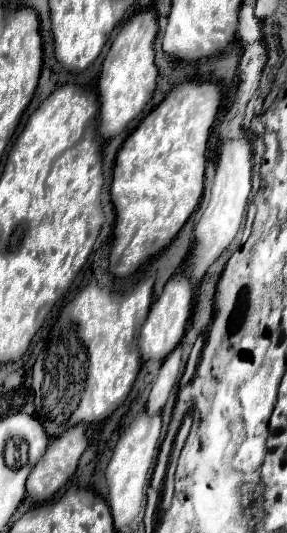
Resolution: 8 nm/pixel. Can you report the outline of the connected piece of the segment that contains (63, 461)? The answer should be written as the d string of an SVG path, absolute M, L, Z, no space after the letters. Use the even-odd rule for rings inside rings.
M85 425L67 429L61 437L53 439L41 461L33 467L27 479L27 495L37 503L53 499L53 495L71 479L77 469L79 457L87 449Z

